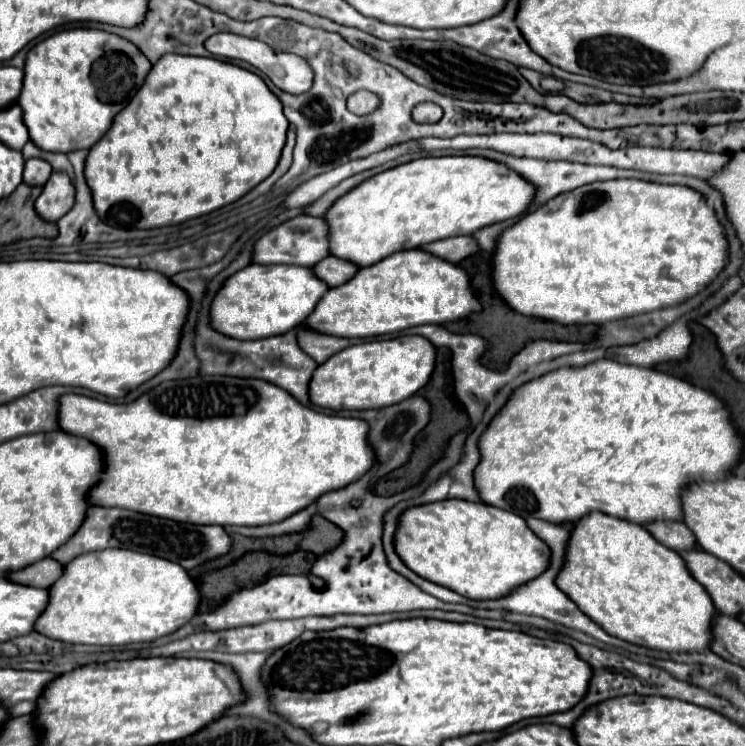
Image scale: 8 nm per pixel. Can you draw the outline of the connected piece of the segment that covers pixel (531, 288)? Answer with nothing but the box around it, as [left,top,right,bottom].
[493,180,727,324]

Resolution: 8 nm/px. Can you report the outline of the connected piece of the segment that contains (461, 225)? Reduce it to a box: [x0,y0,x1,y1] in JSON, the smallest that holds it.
[325,156,535,266]

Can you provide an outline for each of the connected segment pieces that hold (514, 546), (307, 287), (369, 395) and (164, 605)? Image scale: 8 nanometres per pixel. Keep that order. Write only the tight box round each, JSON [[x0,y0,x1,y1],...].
[[397,500,551,600],[211,264,329,340],[311,336,437,410],[35,548,201,646]]

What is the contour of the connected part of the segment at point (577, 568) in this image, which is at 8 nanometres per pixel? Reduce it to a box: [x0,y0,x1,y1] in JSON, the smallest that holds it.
[557,512,715,652]

